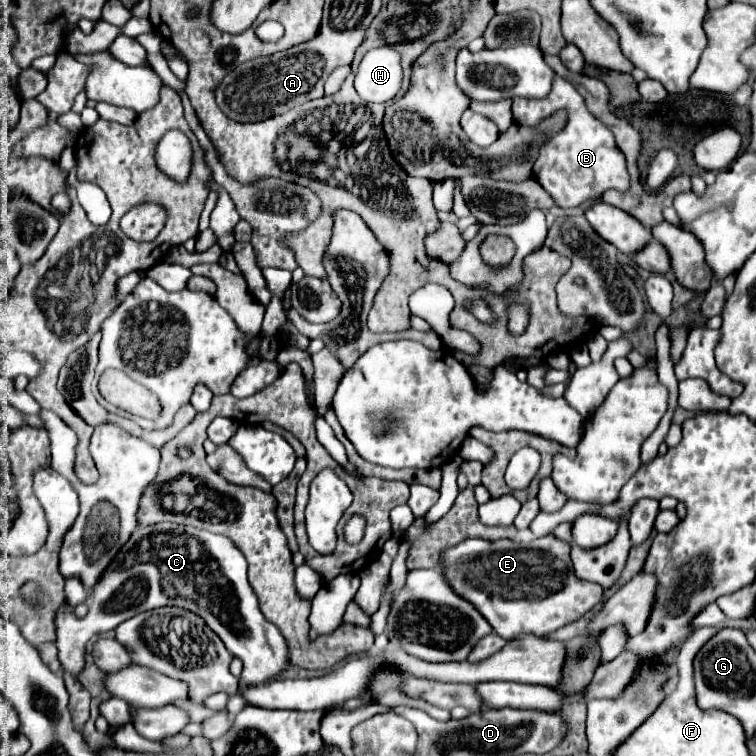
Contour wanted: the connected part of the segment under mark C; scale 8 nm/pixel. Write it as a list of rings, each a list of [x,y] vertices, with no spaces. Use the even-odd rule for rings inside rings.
[[[165,521],[139,525],[139,529],[135,529],[107,573],[103,573],[99,585],[95,585],[87,617],[77,619],[71,607],[61,609],[55,623],[63,671],[77,677],[85,669],[87,643],[97,633],[111,631],[137,613],[165,605],[191,609],[207,621],[225,647],[243,661],[239,679],[243,687],[271,681],[291,665],[287,641],[281,631],[263,617],[257,595],[247,581],[247,561],[233,541],[225,535]]]

